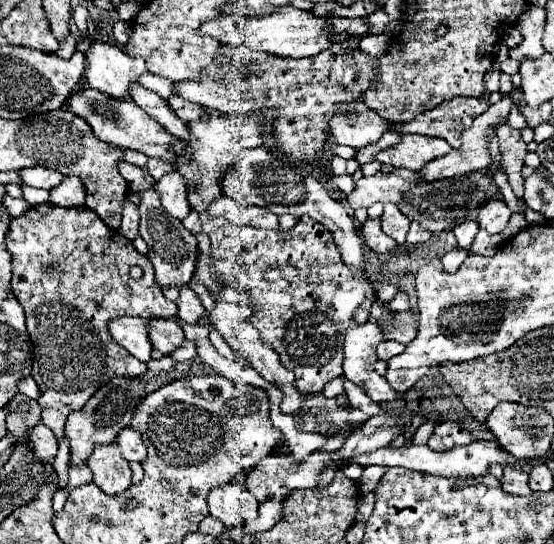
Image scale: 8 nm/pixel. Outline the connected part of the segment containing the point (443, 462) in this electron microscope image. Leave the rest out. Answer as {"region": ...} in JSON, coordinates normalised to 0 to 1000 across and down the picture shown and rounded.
{"region":[[[850,813],[843,820],[821,820],[814,827],[803,831],[785,831],[778,824],[771,824],[767,816],[745,816],[738,824],[684,824],[670,835],[652,835],[644,842],[634,842],[634,849],[652,853],[652,857],[670,857],[670,853],[684,853],[684,857],[727,857],[738,864],[753,864],[753,868],[778,868],[785,875],[868,875],[875,868],[883,868],[883,853],[886,849],[901,849],[904,857],[912,853],[930,853],[930,857],[958,857],[958,853],[937,853],[937,846],[930,846],[926,838],[915,838],[904,824],[897,824],[890,813]]]}

